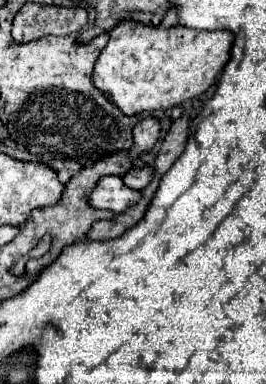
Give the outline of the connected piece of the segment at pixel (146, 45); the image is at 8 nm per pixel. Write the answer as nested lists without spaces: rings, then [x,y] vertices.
[[[119,23],[109,31],[109,43],[95,61],[91,83],[123,115],[165,111],[205,93],[227,63],[233,35],[229,31],[195,31],[185,27],[143,27]]]

